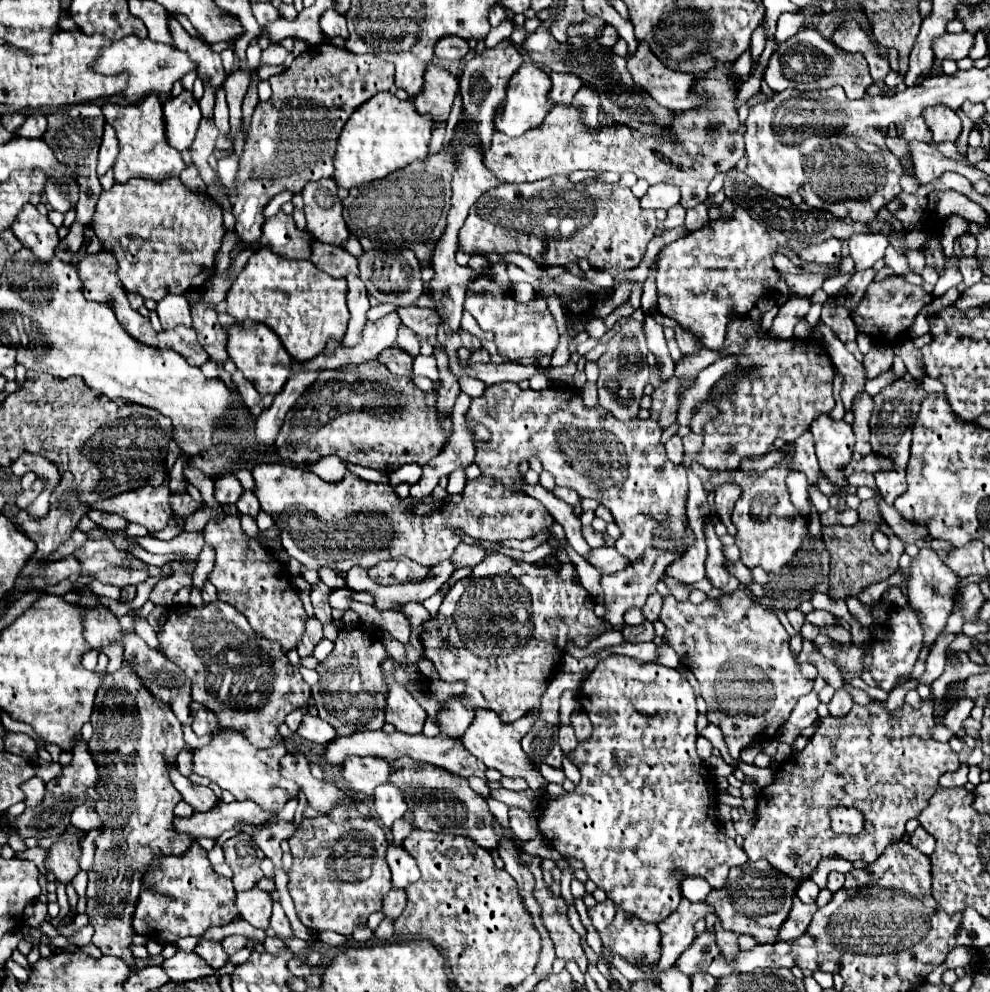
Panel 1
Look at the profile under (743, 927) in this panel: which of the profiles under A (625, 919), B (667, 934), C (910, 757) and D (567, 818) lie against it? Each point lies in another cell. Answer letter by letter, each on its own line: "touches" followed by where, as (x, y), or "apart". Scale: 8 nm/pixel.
A: apart
B: touches (709, 905)
C: touches (775, 869)
D: touches (728, 874)

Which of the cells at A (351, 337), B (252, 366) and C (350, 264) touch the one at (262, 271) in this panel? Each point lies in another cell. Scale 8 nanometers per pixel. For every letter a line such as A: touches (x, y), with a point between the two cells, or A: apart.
A: touches (347, 308)
B: touches (273, 332)
C: touches (325, 271)

